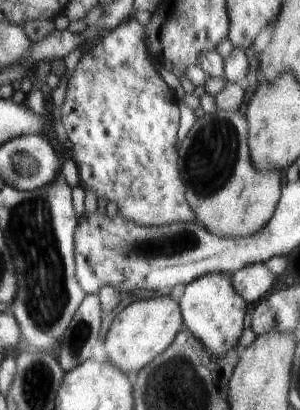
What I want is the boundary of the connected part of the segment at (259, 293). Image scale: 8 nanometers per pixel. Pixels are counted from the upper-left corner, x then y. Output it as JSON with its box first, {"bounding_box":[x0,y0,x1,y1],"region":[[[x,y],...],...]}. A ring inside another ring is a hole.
{"bounding_box":[231,263,275,306],"region":[[[258,263],[233,272],[231,284],[247,304],[254,306],[254,302],[258,302],[270,292],[275,278],[266,263]]]}

